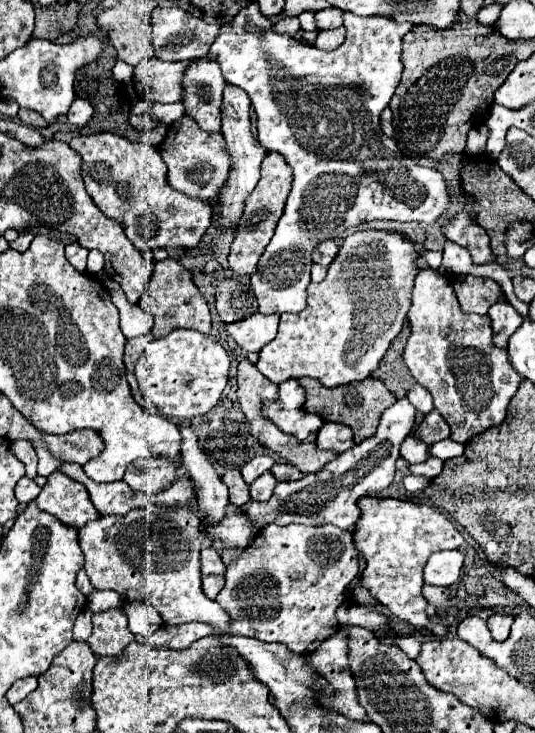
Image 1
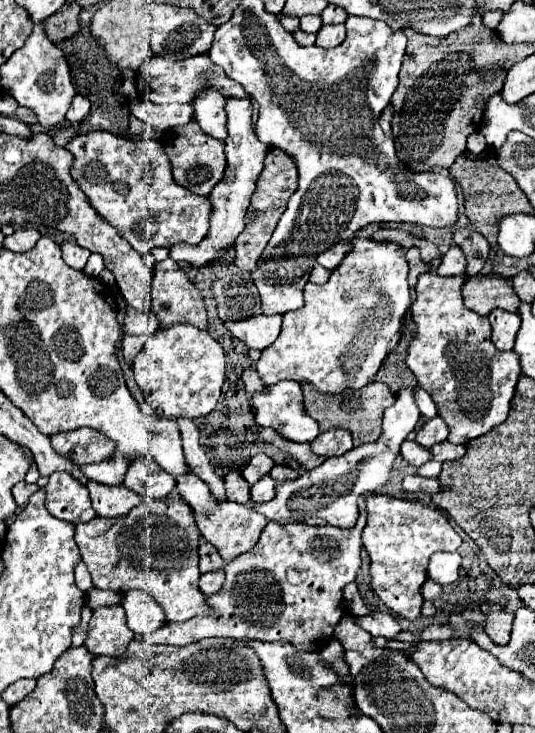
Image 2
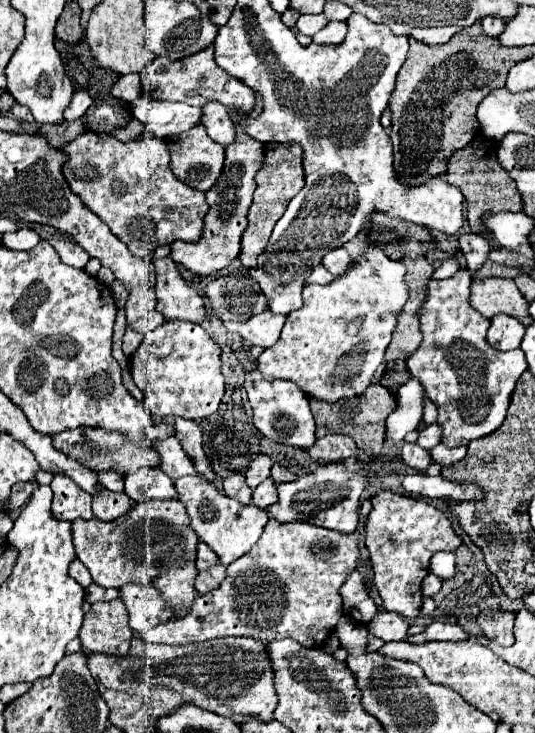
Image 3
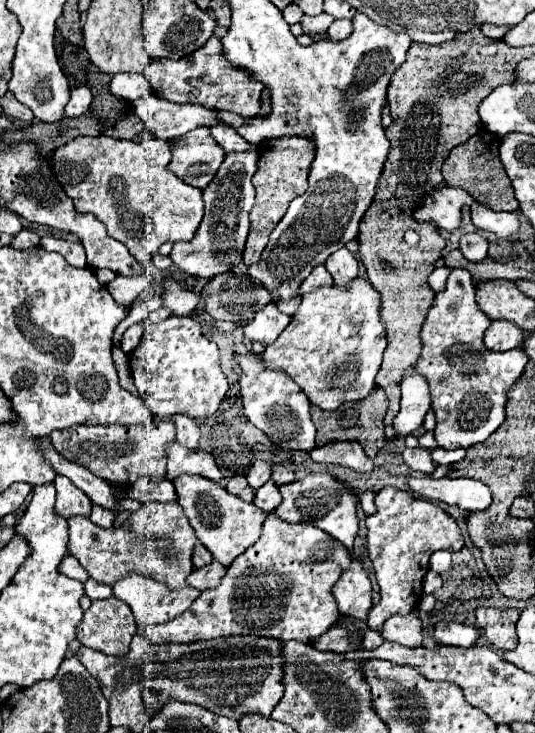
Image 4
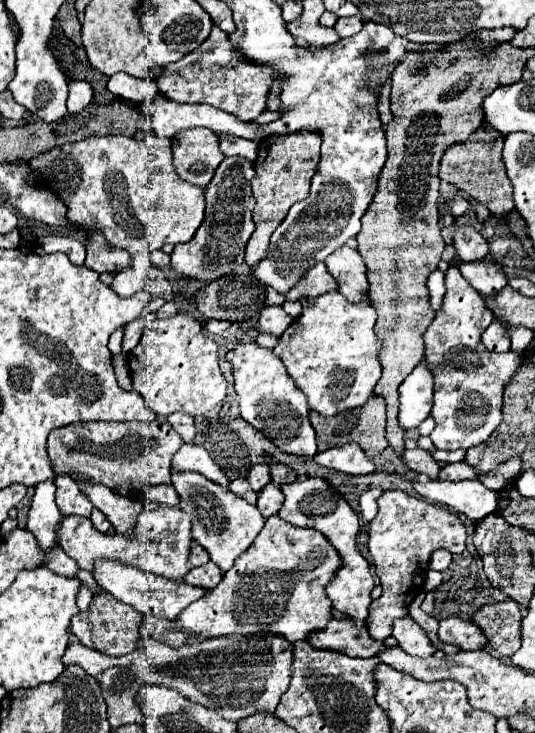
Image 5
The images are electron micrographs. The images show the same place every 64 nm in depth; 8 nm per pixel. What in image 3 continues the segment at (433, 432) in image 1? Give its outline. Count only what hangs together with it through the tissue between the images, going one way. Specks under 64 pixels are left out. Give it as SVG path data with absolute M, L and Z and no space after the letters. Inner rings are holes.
M438 422L428 424L420 434L418 434L418 444L424 450L432 450L436 444L442 442L442 426Z

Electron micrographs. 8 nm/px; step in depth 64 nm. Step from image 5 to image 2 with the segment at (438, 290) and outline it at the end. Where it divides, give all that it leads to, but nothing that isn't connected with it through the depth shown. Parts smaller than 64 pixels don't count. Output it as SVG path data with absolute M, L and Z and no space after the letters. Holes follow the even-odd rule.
M450 246L448 252L442 256L442 264L438 266L438 274L440 276L460 276L460 274L466 274L466 258L464 258L464 252L458 248L458 246Z

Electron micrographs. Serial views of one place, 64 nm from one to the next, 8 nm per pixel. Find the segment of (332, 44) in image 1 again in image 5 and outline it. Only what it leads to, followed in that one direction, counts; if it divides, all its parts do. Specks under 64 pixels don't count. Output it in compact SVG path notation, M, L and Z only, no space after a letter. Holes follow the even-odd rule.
M352 16L352 18L338 18L334 30L336 34L340 34L340 38L346 38L346 36L354 36L356 32L360 32L362 28L362 18L360 16Z

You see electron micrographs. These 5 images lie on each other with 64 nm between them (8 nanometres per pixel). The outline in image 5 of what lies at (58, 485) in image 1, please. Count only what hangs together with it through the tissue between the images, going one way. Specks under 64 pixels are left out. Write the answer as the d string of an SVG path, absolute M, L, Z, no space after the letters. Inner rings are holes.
M56 476L54 480L56 484L56 506L60 510L62 516L70 516L70 514L78 514L78 516L90 516L92 512L92 504L90 500L80 492L80 488L76 486L76 482L70 476Z

